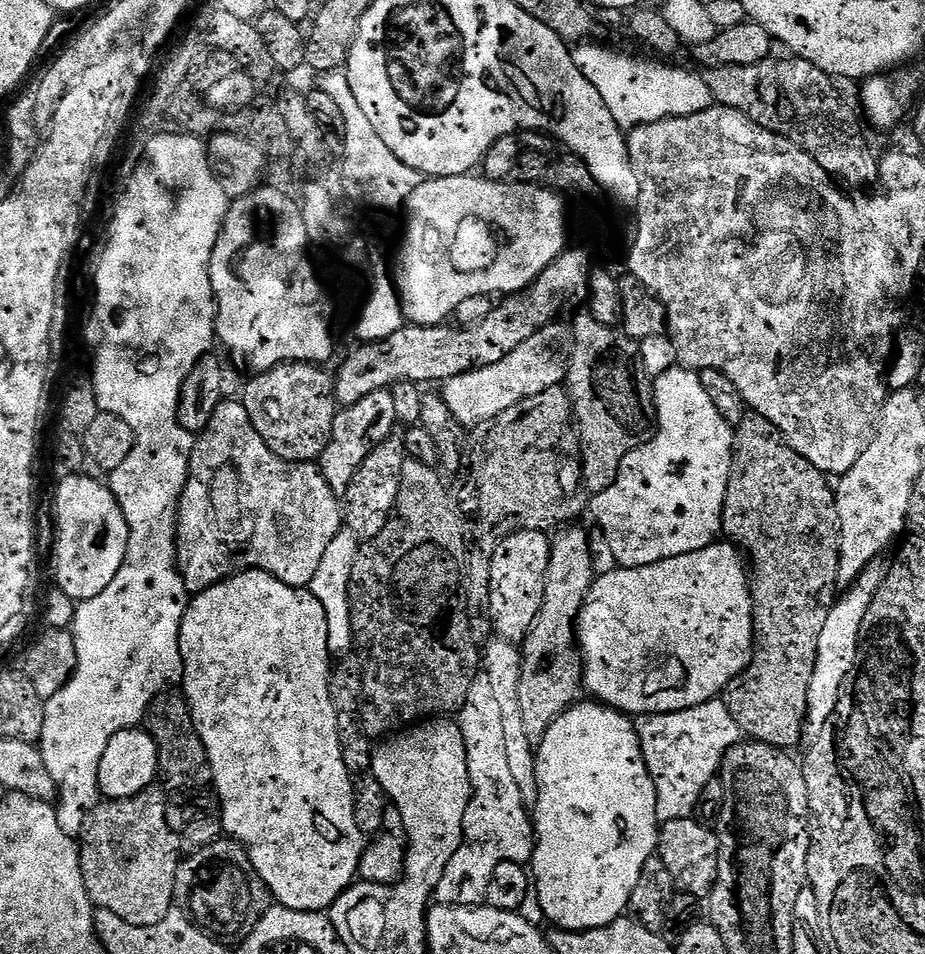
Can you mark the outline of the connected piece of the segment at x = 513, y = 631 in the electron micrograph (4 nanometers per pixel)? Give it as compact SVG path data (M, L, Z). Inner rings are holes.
M526 531L506 537L498 550L494 550L493 566L490 567L491 623L495 631L508 641L523 641L536 624L548 582L552 546L549 533Z

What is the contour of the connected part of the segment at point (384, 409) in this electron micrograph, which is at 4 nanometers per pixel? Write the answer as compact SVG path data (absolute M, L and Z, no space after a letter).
M391 390L375 392L362 398L357 404L341 407L337 411L332 437L318 461L324 477L334 491L338 494L347 493L362 462L366 462L368 455L397 431L396 424L398 425L398 409Z

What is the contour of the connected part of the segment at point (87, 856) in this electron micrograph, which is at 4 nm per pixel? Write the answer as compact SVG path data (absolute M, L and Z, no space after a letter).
M153 786L128 799L103 801L88 819L80 838L80 865L93 903L103 911L128 916L130 920L144 920L144 926L148 926L148 920L160 920L160 916L164 916L164 912L156 908L156 904L160 904L156 896L168 896L172 868L176 868L172 852L176 852L176 856L183 852L180 832L172 828L170 803L165 793L163 787Z

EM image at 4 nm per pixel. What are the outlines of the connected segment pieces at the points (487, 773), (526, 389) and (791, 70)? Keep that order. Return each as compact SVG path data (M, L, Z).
M486 678L473 682L469 697L460 708L458 723L468 751L468 769L472 783L472 800L468 803L464 819L464 842L458 854L448 867L446 886L436 889L434 896L439 903L453 905L483 905L488 898L488 887L494 878L494 870L502 866L502 862L512 860L515 864L527 865L534 851L534 820L529 809L525 807L521 791L514 782L513 771L510 770L509 755L506 752L505 723L502 720L501 704L494 694L494 686Z
M562 320L553 322L547 324L546 327L543 327L533 337L526 339L513 353L508 354L500 362L493 364L493 366L476 368L474 371L459 375L458 378L445 381L442 397L450 410L455 414L457 421L466 428L473 428L484 421L488 421L490 418L497 417L504 410L510 409L526 398L540 394L544 390L559 387L570 370L570 362L574 360L574 355L575 336L571 325L569 323L562 323Z
M769 58L754 66L707 69L703 78L706 86L710 86L713 101L721 108L733 108L746 114L746 118L758 122L758 126L794 142L794 146L806 150L806 154L841 185L856 188L852 190L868 190L871 184L872 187L879 185L878 152L872 149L864 133L861 113L857 109L856 113L836 89L837 81L805 60L776 59Z

